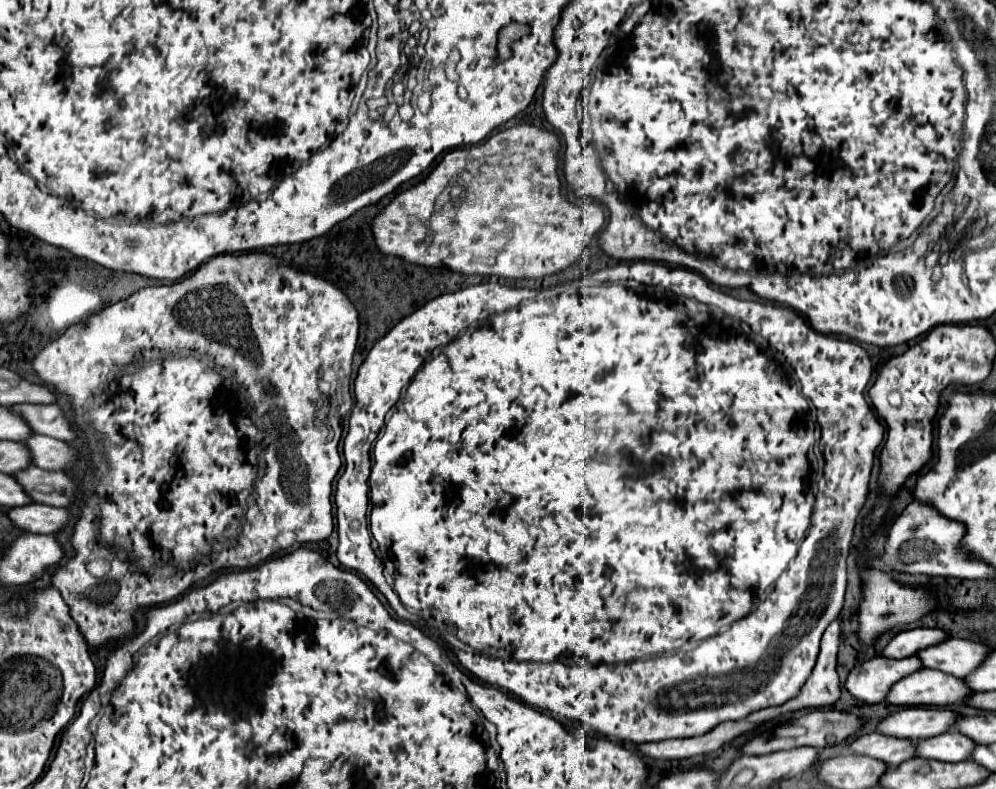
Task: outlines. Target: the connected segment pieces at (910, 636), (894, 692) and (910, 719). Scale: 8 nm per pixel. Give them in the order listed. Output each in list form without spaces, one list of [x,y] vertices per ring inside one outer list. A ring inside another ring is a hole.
[[[913,628],[899,632],[883,650],[887,658],[907,658],[911,654],[921,652],[921,648],[929,648],[947,640],[947,634],[939,628]]]
[[[923,668],[899,680],[889,690],[889,702],[897,706],[949,706],[963,700],[967,692],[971,692],[971,688],[963,684],[963,678]]]
[[[905,708],[883,718],[877,726],[879,734],[925,740],[931,736],[939,736],[947,732],[947,724],[951,724],[951,716],[959,716],[953,710],[937,710],[937,708]]]

